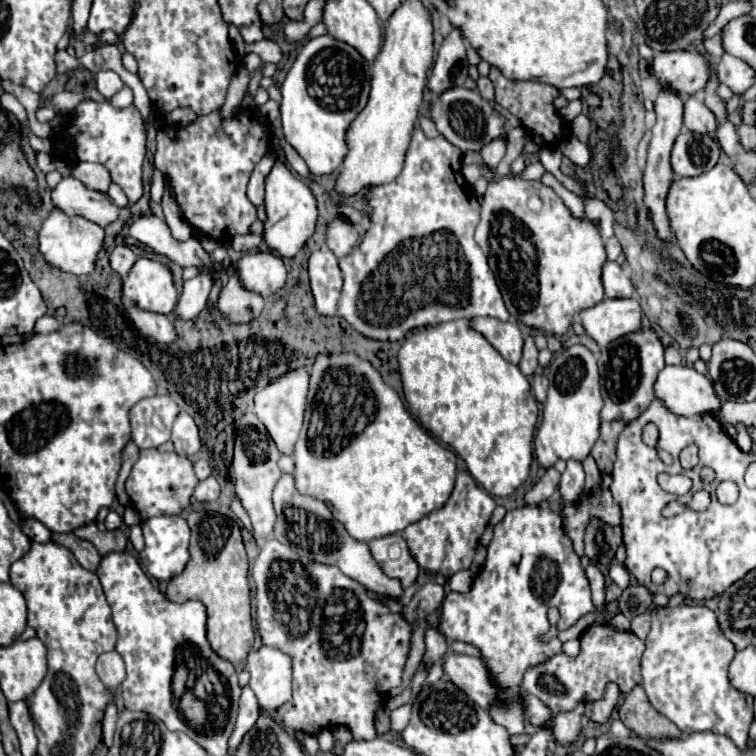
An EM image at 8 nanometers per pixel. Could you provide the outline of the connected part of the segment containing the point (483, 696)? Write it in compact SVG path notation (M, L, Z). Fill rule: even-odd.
M452 651L444 655L444 673L482 709L496 703L496 685L492 683L482 659Z

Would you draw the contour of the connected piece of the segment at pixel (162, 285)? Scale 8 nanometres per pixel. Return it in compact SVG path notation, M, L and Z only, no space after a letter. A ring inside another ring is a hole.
M140 257L122 281L122 297L146 311L170 315L178 301L170 267L158 259Z

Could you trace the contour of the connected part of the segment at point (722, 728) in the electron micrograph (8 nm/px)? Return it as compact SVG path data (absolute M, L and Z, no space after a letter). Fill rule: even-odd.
M682 603L678 607L654 607L652 609L652 631L646 637L646 651L642 657L642 687L652 707L670 719L682 733L714 731L730 737L740 749L748 745L748 729L754 721L752 697L736 691L728 681L728 665L734 657L734 645L722 635L714 611L704 605Z

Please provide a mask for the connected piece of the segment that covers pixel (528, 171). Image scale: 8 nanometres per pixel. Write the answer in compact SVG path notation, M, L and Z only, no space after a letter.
M530 163L530 165L526 165L526 169L520 175L512 175L510 173L510 177L520 177L520 179L540 179L542 175L544 175L542 163Z

